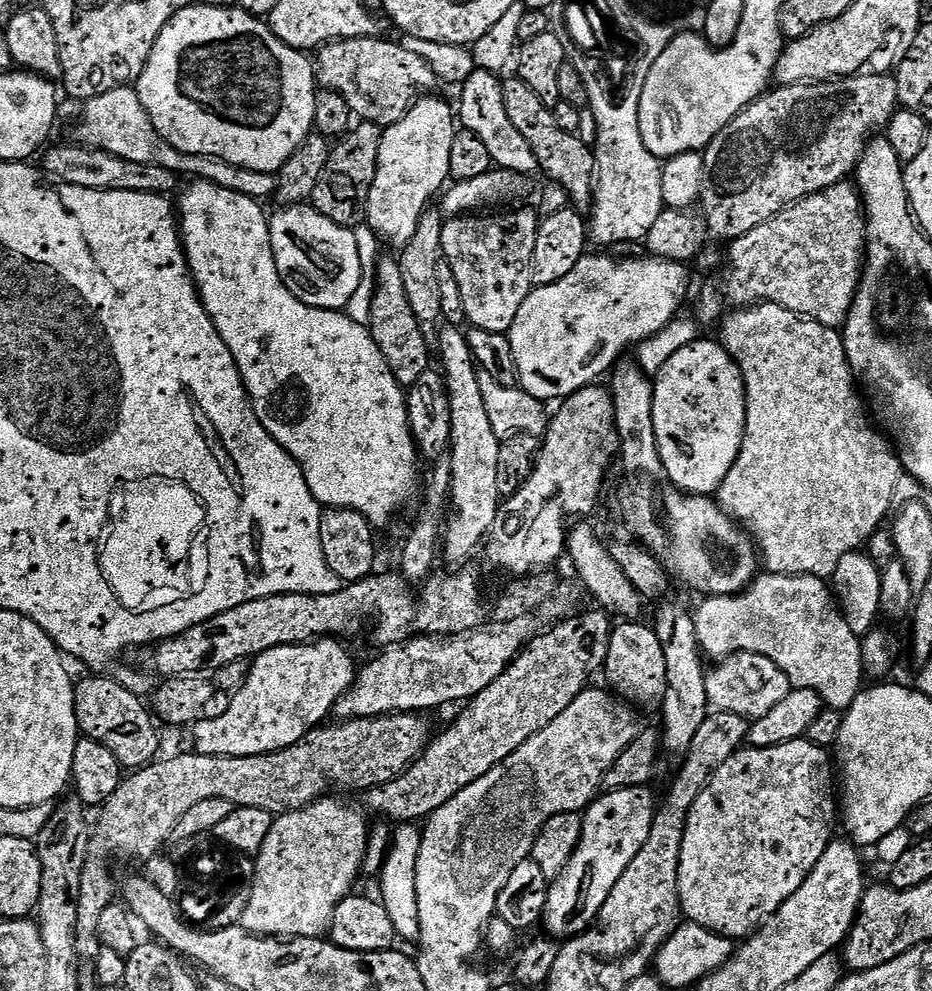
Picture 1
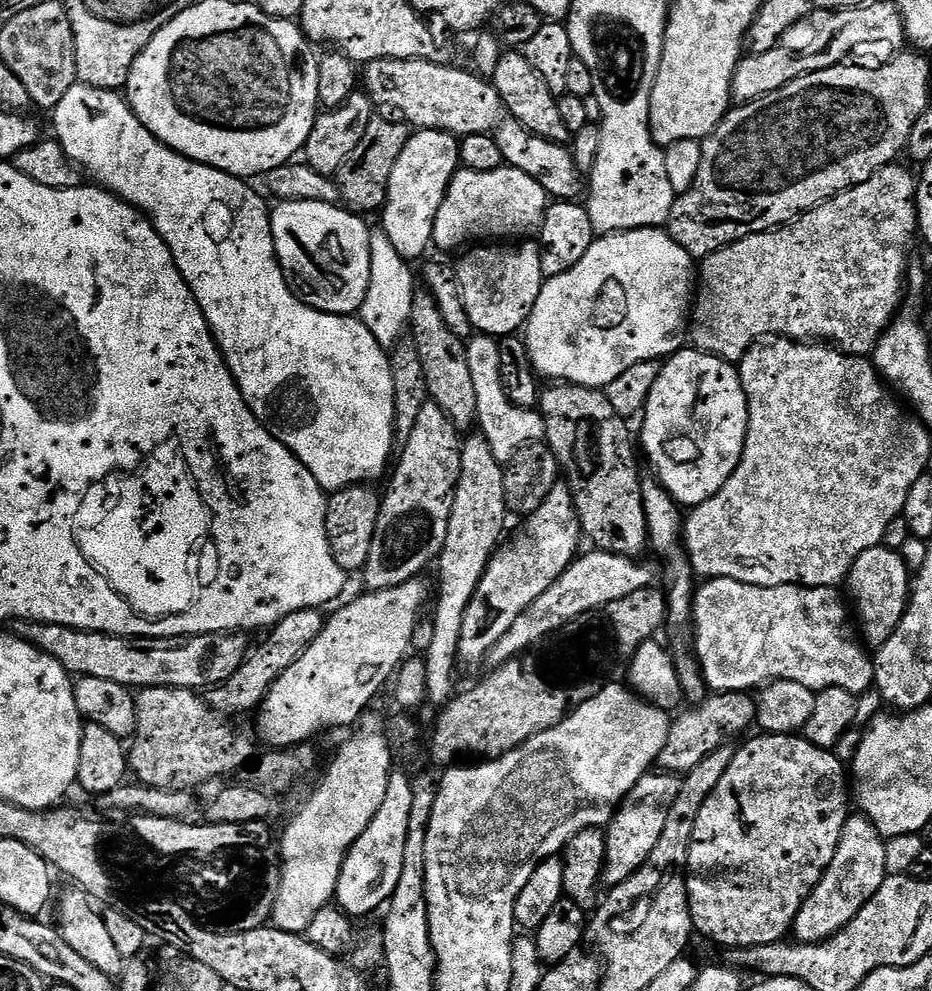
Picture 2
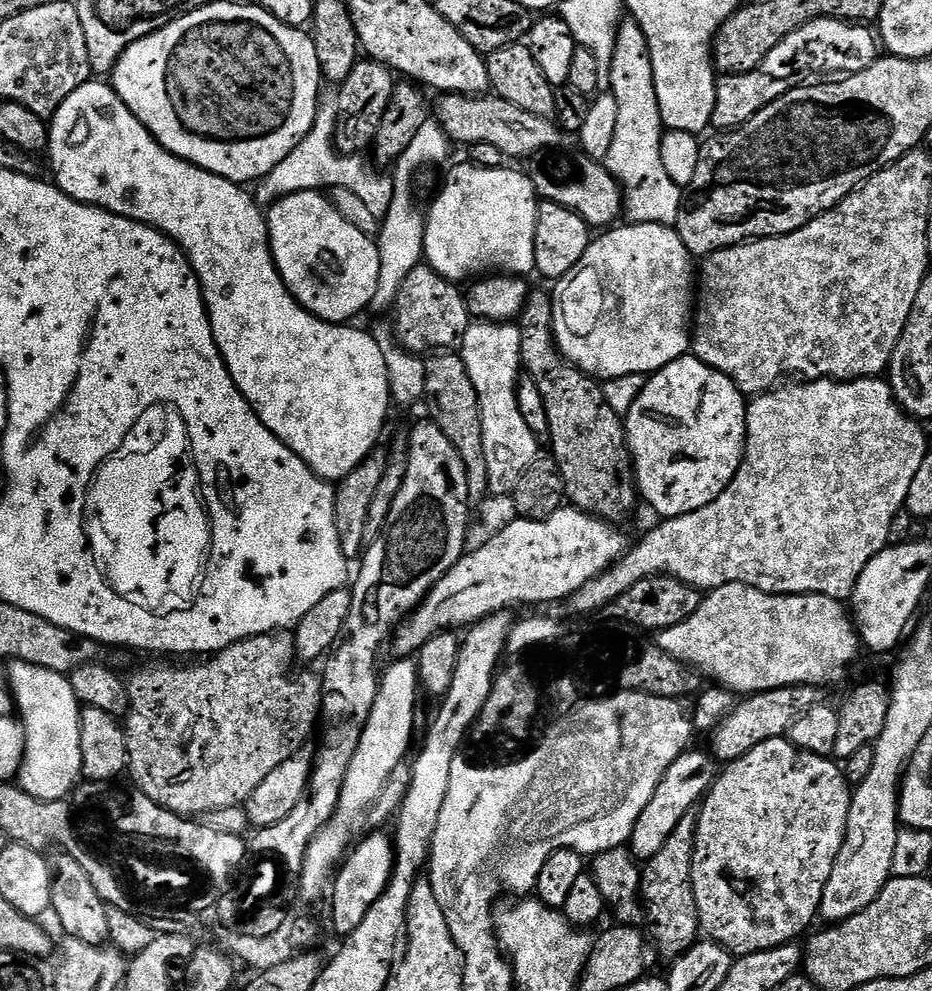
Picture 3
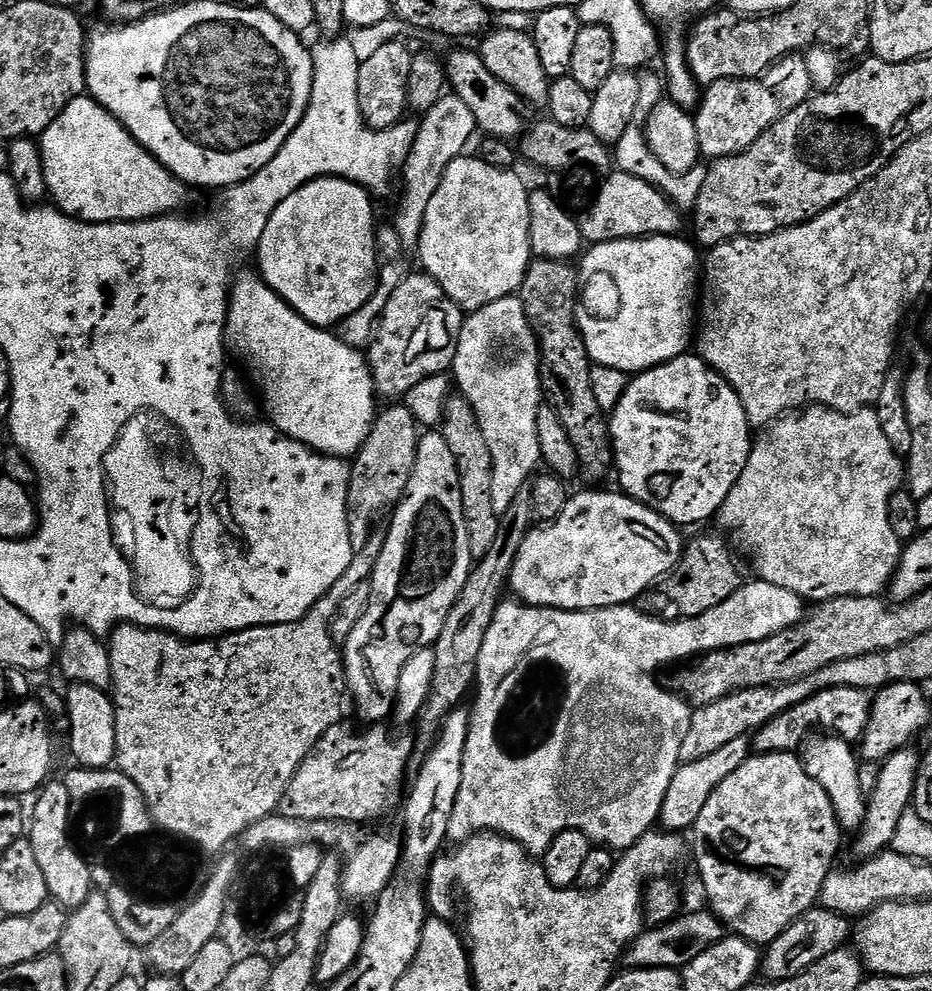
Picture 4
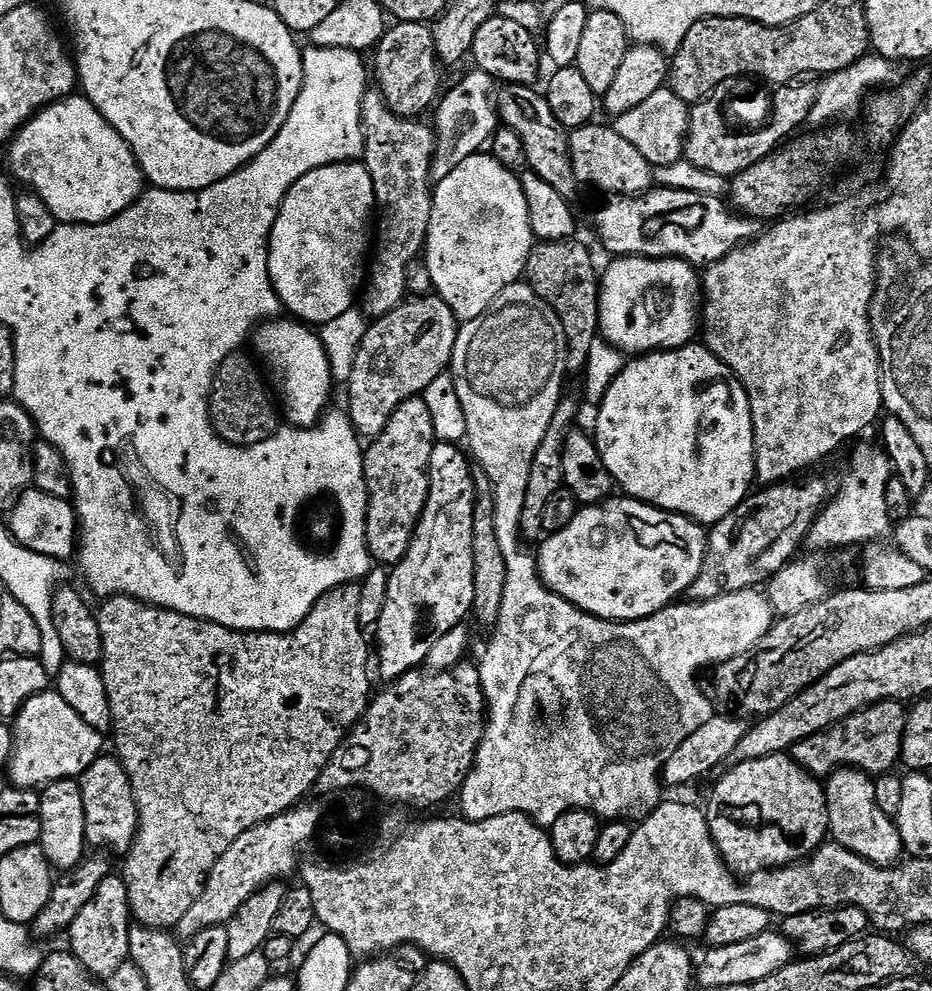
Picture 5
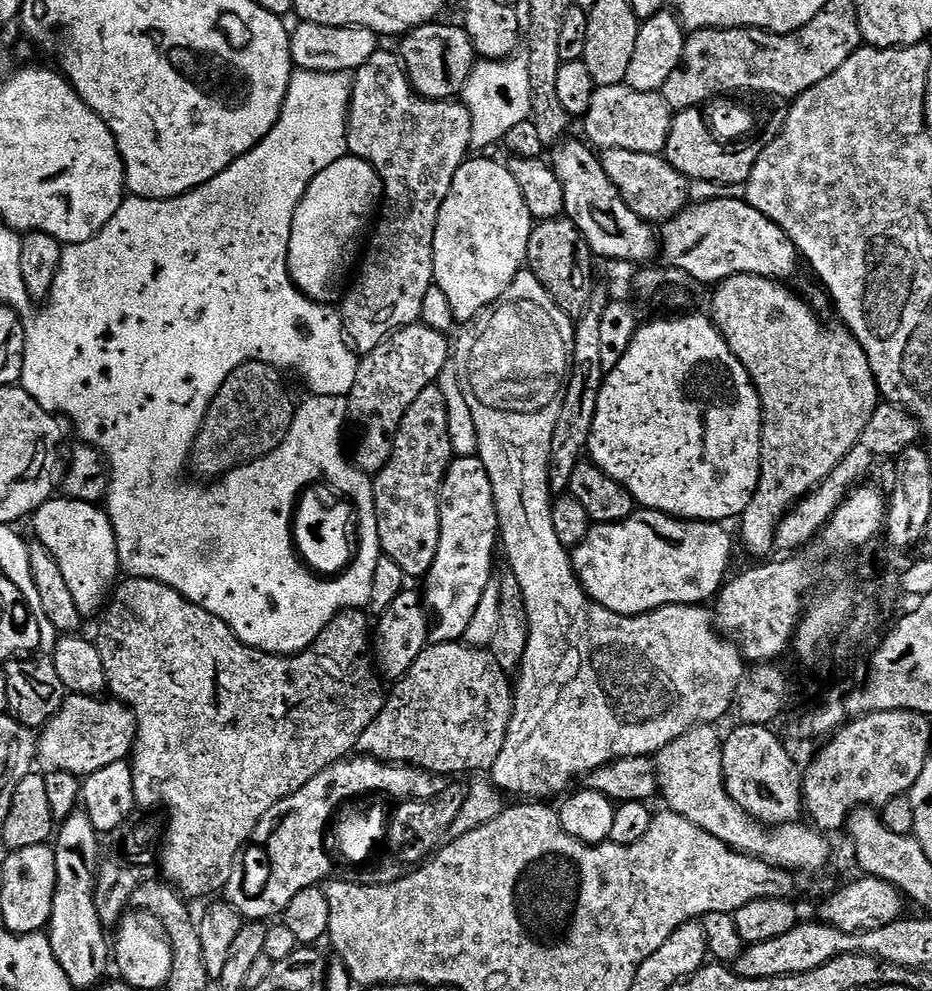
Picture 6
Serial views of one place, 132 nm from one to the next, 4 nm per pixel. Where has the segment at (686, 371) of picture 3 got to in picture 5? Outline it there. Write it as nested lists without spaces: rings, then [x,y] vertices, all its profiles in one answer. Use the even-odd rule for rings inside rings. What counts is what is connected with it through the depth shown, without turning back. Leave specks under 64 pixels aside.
[[[691,342],[682,348],[653,351],[629,359],[621,373],[614,378],[613,384],[606,390],[604,400],[598,405],[598,411],[600,413],[596,416],[596,432],[594,431],[596,449],[602,462],[606,462],[606,470],[610,470],[613,481],[619,487],[621,484],[631,499],[640,500],[643,504],[653,504],[655,508],[660,508],[664,512],[677,512],[679,516],[695,520],[701,526],[711,526],[729,516],[753,491],[752,484],[754,485],[756,480],[756,439],[748,395],[742,382],[703,343]]]

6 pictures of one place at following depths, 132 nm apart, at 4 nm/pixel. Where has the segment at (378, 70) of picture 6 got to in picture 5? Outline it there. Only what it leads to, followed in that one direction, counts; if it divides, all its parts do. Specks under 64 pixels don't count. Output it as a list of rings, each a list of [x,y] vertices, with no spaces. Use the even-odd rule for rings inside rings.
[[[369,90],[362,102],[364,155],[362,163],[374,182],[378,227],[374,232],[374,255],[370,275],[362,292],[362,311],[378,321],[404,303],[409,295],[406,270],[419,261],[428,243],[434,181],[431,174],[436,152],[436,133],[416,118],[399,116],[390,110],[378,90]]]

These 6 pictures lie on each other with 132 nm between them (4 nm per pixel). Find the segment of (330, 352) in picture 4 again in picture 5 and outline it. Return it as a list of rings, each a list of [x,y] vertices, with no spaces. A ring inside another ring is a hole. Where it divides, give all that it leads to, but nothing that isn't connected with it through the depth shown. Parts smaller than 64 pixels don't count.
[[[284,319],[265,322],[257,327],[254,333],[257,352],[255,355],[258,360],[260,355],[261,365],[268,364],[269,370],[272,371],[271,383],[277,389],[284,388],[282,408],[286,413],[287,423],[298,428],[310,428],[319,425],[329,407],[328,399],[331,398],[334,387],[331,362],[328,361],[323,342],[311,327]]]

